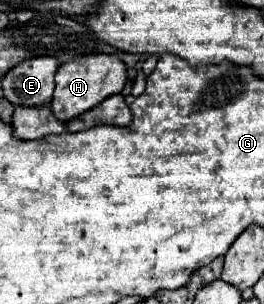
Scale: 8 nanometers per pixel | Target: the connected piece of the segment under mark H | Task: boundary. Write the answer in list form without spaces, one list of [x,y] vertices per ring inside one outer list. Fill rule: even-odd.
[[[91,54],[91,56],[79,56],[67,62],[65,66],[59,66],[55,74],[55,94],[51,100],[51,112],[61,120],[69,122],[83,114],[85,110],[91,110],[93,106],[101,104],[105,98],[119,94],[127,82],[127,68],[117,56],[109,54]]]

